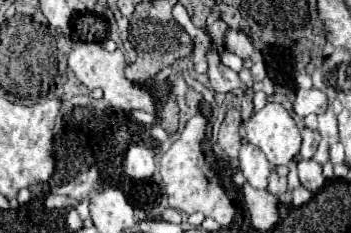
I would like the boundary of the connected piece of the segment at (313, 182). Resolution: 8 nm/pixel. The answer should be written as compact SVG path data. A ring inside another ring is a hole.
M313 159L309 161L299 161L299 179L301 179L301 185L309 191L319 191L325 183L325 177L321 173L321 165L315 163Z

